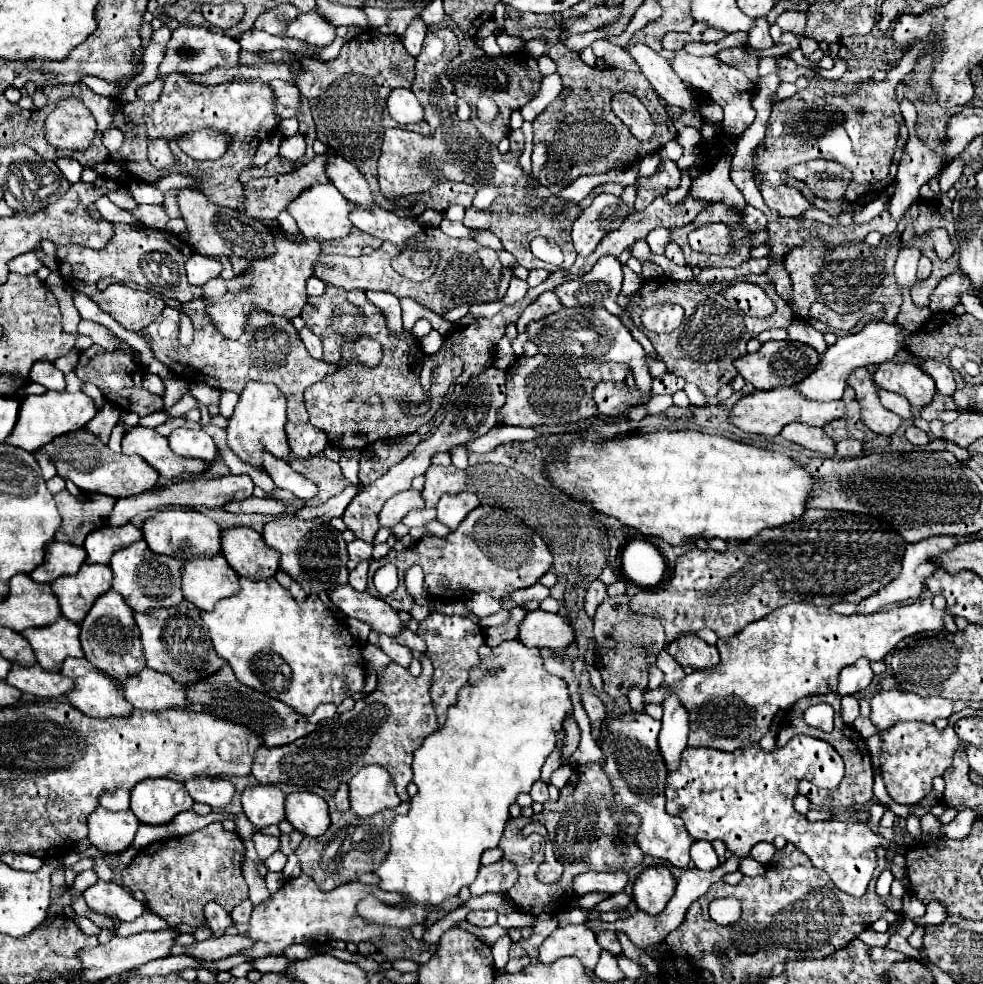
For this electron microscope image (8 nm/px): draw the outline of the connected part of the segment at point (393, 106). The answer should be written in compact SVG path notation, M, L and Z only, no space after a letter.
M396 88L388 96L388 112L398 124L416 124L424 120L424 108L412 90Z

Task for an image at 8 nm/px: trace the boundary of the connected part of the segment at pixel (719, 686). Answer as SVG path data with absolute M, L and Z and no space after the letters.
M922 598L912 604L892 604L880 612L872 614L850 614L842 616L832 612L828 606L812 606L806 602L792 602L776 612L764 616L762 620L748 624L738 636L728 640L720 638L716 648L720 652L720 664L710 670L694 670L684 680L672 684L668 690L676 692L690 714L690 746L708 746L724 752L734 752L744 746L758 744L768 732L772 718L778 710L788 710L792 704L804 696L828 694L836 690L838 674L844 666L854 664L858 658L868 658L870 662L884 660L884 656L904 638L944 628L946 610L936 610L932 598Z

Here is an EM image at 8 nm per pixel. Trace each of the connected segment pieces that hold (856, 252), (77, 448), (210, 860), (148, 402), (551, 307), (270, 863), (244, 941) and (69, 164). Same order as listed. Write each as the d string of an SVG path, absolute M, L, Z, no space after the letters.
M900 230L890 236L884 236L878 246L866 242L856 244L838 244L834 248L822 248L816 240L806 242L804 246L792 248L784 266L792 276L792 312L800 318L808 318L808 308L812 302L822 302L838 314L848 314L864 308L870 302L880 302L884 306L896 304L900 308L902 296L894 280L894 262L900 252Z
M80 428L76 432L58 436L56 440L52 440L52 444L44 444L40 452L54 462L60 478L72 480L84 492L98 492L114 498L124 498L146 492L158 482L158 472L146 460L142 460L140 456L126 456L112 452L88 428Z
M214 822L188 836L160 840L142 848L122 870L122 882L130 892L142 890L146 908L164 918L168 926L198 926L204 922L202 908L206 902L214 900L232 912L236 904L248 898L248 884L240 870L242 860L242 838L234 832L226 832L220 822Z
M116 338L116 342L120 344L120 348L114 350L114 352L108 352L108 350L96 346L96 344L82 350L78 366L76 366L76 376L84 382L88 380L88 382L96 384L102 390L104 398L110 400L112 404L116 404L124 412L138 412L140 416L148 416L156 410L162 410L162 406L164 406L162 398L144 390L142 385L144 372L140 370L140 364L134 360L132 348L120 338Z
M548 290L544 294L538 296L538 300L534 304L530 304L518 318L518 332L524 332L526 324L532 322L532 320L540 320L552 312L558 312L562 308L560 304L560 298L556 298L556 292L554 290Z
M274 852L274 854L264 862L264 866L268 868L268 872L282 872L284 864L286 864L286 856L284 856L282 852Z
M218 936L218 938L208 938L204 942L192 942L186 944L186 954L196 956L200 960L222 960L226 956L234 956L242 948L248 948L252 942L246 936Z
M60 158L60 160L56 160L56 164L58 164L58 168L62 170L62 174L66 176L66 180L68 180L70 184L80 182L82 166L80 166L76 160L72 160L72 158Z

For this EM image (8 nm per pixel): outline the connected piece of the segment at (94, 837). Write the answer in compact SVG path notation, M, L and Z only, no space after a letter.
M98 806L90 816L88 816L88 840L106 852L120 854L124 852L138 830L138 818L130 810L122 812L112 812L108 808Z

